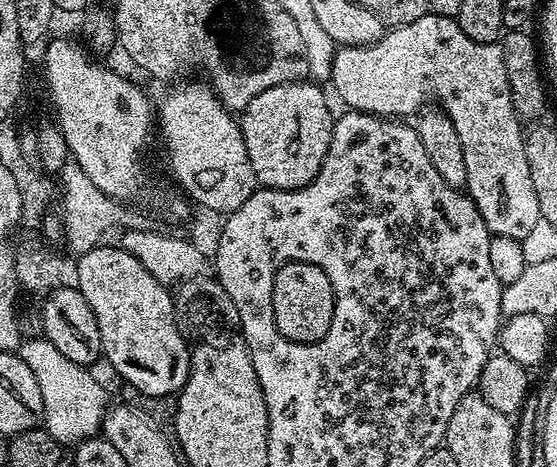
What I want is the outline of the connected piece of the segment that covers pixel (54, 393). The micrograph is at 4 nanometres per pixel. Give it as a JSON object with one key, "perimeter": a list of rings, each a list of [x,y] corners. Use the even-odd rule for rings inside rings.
{"perimeter":[[[46,339],[39,340],[26,342],[18,349],[18,353],[38,381],[44,408],[43,428],[54,435],[54,439],[62,447],[74,447],[79,441],[85,441],[101,432],[104,415],[110,408],[108,393],[100,386],[100,381],[92,374],[91,368],[66,359],[66,355],[62,355],[62,351],[54,347],[54,343]]]}

